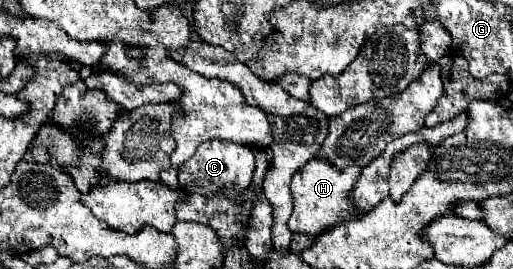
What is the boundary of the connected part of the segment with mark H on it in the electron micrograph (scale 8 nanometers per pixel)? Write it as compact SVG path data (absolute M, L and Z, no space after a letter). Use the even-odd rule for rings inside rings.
M312 157L300 171L294 173L292 177L292 199L294 199L294 211L288 219L288 227L294 233L308 233L316 235L326 227L332 227L340 221L350 221L356 219L360 213L354 211L354 207L348 203L348 193L352 191L356 177L360 175L360 167L346 167L338 169L332 165L328 159L322 157Z

